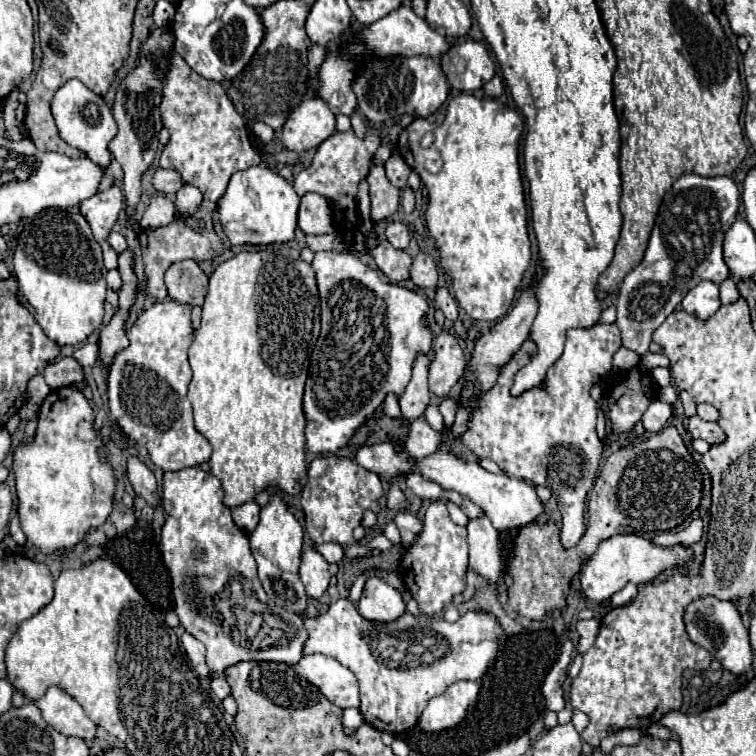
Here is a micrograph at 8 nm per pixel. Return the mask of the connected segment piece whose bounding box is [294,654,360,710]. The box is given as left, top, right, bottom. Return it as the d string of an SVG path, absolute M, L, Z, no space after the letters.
M314 654L314 656L304 656L296 666L296 672L306 678L308 682L312 682L332 704L340 706L340 708L359 708L360 692L359 684L356 676L347 668L342 666L333 658L324 658L322 654Z

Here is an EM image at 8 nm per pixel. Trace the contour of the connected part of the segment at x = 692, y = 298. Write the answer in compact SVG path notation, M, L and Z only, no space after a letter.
M700 282L696 288L692 288L684 300L682 300L682 308L700 318L700 320L708 320L710 316L714 316L720 308L720 296L718 296L718 284L714 282Z

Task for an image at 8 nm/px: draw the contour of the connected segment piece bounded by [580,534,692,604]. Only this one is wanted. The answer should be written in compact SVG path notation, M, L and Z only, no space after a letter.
M618 534L612 538L606 538L600 542L596 552L584 562L580 570L580 592L586 602L602 604L612 594L620 592L628 582L632 584L646 584L656 574L660 574L666 568L684 566L692 558L692 550L684 546L674 548L658 548L650 540L636 536L636 534Z

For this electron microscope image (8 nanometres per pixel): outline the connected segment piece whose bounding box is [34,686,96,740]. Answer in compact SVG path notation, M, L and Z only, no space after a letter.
M50 686L42 698L34 702L42 718L60 734L90 740L96 734L96 724L86 716L82 706L60 686Z

